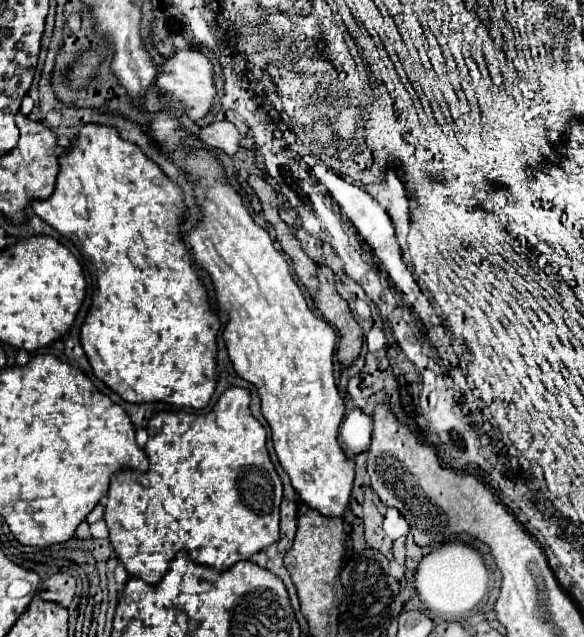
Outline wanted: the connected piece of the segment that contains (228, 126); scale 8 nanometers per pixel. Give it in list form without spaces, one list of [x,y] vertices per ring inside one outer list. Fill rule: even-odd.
[[[212,122],[204,126],[198,134],[198,140],[202,140],[212,150],[222,150],[228,156],[234,156],[240,148],[240,132],[232,122]]]

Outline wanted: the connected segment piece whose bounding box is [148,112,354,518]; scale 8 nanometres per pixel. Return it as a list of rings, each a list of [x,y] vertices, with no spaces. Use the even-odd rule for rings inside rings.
[[[156,112],[148,116],[150,120],[150,132],[154,132],[154,140],[158,140],[160,146],[168,148],[172,154],[168,156],[176,166],[180,166],[188,180],[194,184],[198,202],[204,212],[204,220],[188,234],[188,242],[192,246],[194,260],[200,268],[204,268],[216,288],[218,306],[228,314],[228,324],[224,330],[224,342],[228,348],[228,356],[234,364],[234,370],[240,378],[254,384],[260,400],[262,400],[262,414],[270,424],[272,430],[272,442],[276,456],[286,470],[286,474],[292,480],[294,490],[298,492],[300,500],[308,504],[308,508],[318,510],[324,516],[340,516],[344,518],[350,494],[354,486],[354,460],[344,454],[338,442],[338,428],[344,420],[346,406],[342,396],[338,394],[336,382],[334,382],[334,342],[336,332],[328,322],[314,316],[314,312],[308,308],[302,290],[294,282],[288,262],[284,256],[274,248],[270,234],[258,226],[252,216],[248,214],[246,206],[242,204],[240,194],[224,182],[222,178],[222,166],[216,160],[214,154],[206,150],[186,150],[180,148],[182,140],[188,136],[186,130],[180,128],[180,120],[172,116],[170,112]],[[304,474],[310,476],[310,480],[304,478]]]

